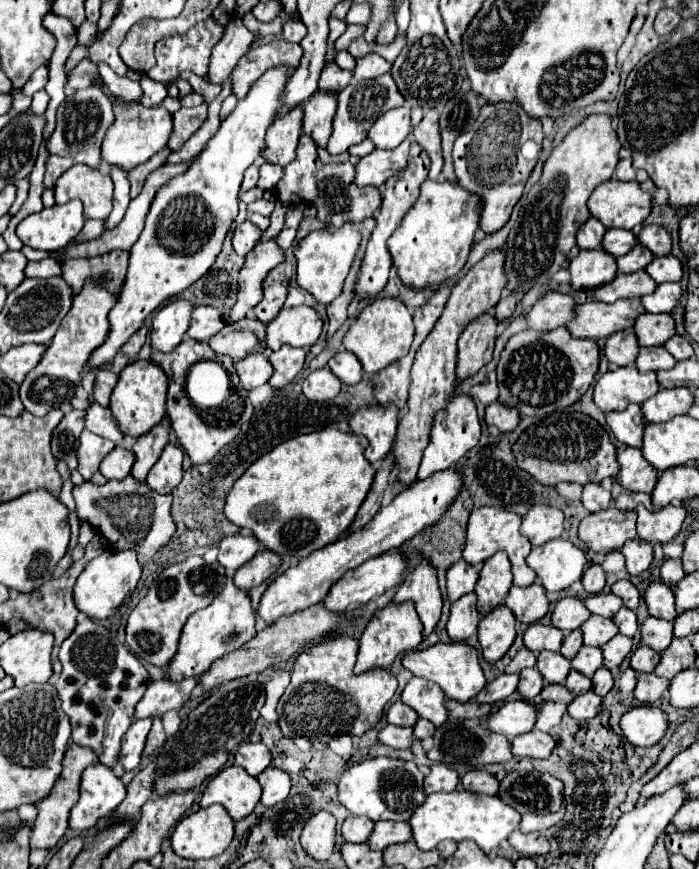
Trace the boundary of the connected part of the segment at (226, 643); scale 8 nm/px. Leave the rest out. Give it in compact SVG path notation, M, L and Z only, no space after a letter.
M227 578L223 592L207 608L195 612L187 620L181 640L179 640L179 648L167 666L167 680L181 682L185 678L201 676L203 672L207 672L207 668L211 668L211 664L215 660L219 660L225 654L247 644L255 636L255 632L257 632L255 630L255 614L253 614L247 592L235 588L233 580Z

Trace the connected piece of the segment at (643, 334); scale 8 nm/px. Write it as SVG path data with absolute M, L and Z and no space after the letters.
M645 312L635 320L633 330L639 346L663 346L675 334L675 322L669 314Z

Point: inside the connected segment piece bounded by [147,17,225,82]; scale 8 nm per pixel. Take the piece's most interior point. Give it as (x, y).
(191, 52)

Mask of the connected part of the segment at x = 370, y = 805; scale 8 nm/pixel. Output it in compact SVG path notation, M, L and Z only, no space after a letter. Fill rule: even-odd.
M367 758L351 768L347 768L337 784L339 802L357 816L367 816L373 822L379 820L409 820L411 812L425 800L423 774L413 762L397 758Z

